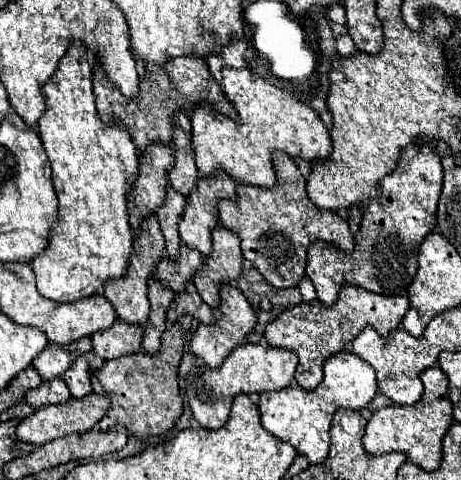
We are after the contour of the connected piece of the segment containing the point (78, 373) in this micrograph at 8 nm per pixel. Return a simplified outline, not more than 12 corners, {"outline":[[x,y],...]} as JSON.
{"outline":[[93,351],[73,361],[65,383],[75,399],[91,389],[103,361]]}

